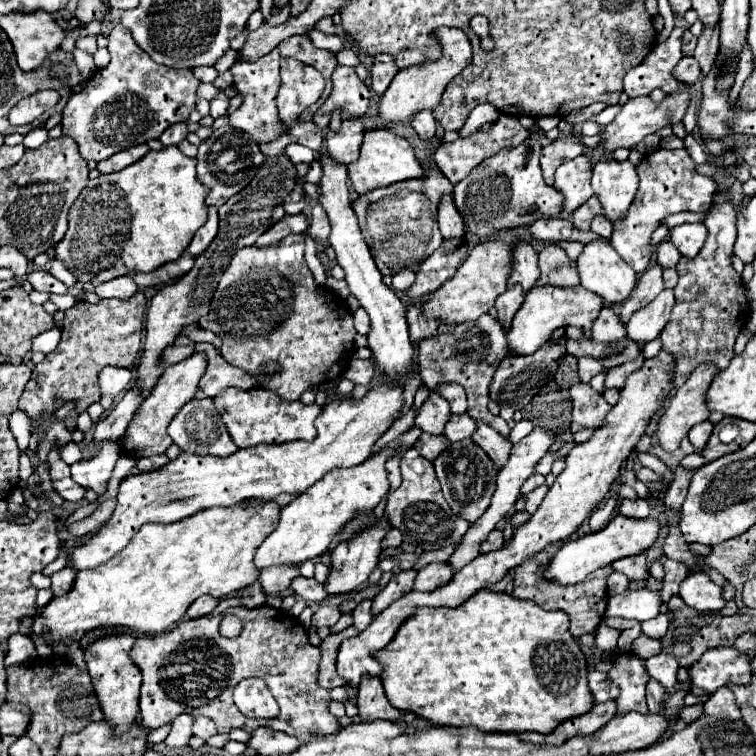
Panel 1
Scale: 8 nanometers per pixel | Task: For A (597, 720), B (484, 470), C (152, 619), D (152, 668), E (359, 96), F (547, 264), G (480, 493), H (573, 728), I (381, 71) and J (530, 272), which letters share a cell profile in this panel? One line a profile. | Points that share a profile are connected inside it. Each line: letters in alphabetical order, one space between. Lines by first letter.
A H
B G
C
D
E
F
I
J

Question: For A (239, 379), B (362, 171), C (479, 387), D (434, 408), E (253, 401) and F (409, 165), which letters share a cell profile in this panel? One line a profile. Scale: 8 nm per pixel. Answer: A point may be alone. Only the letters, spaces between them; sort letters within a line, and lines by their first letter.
A
B F
C
D
E

